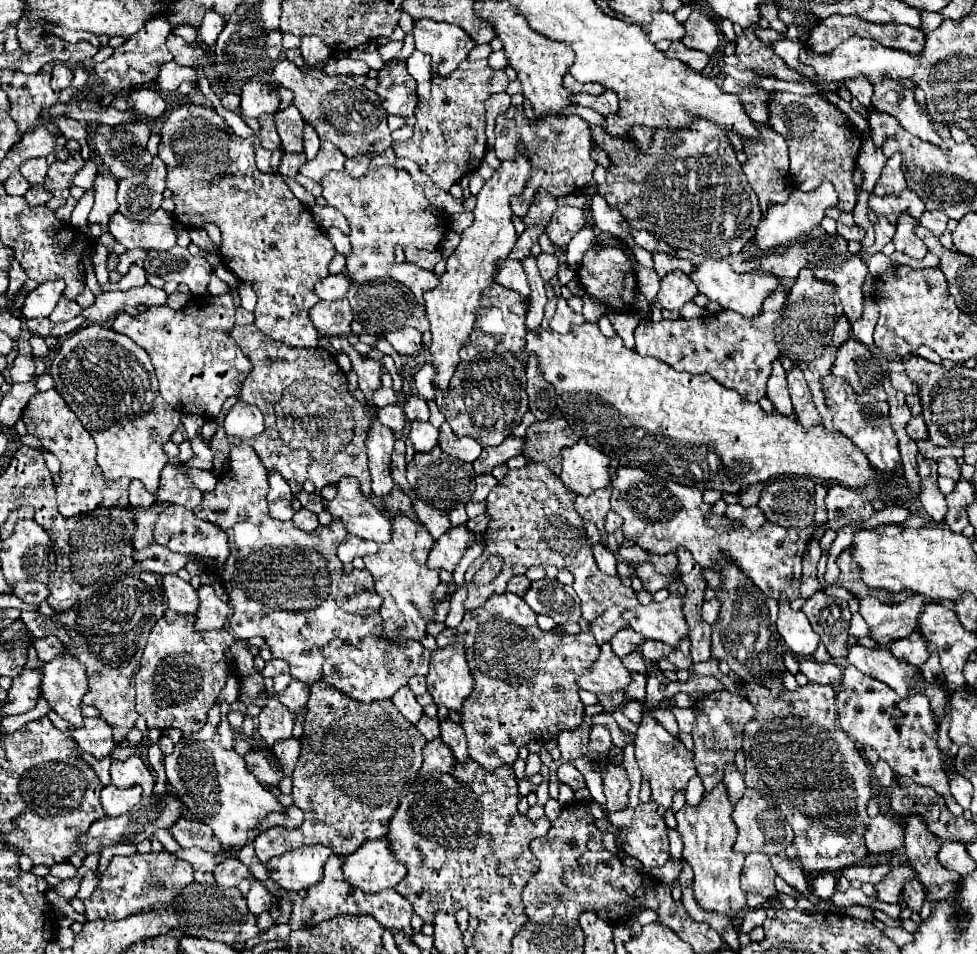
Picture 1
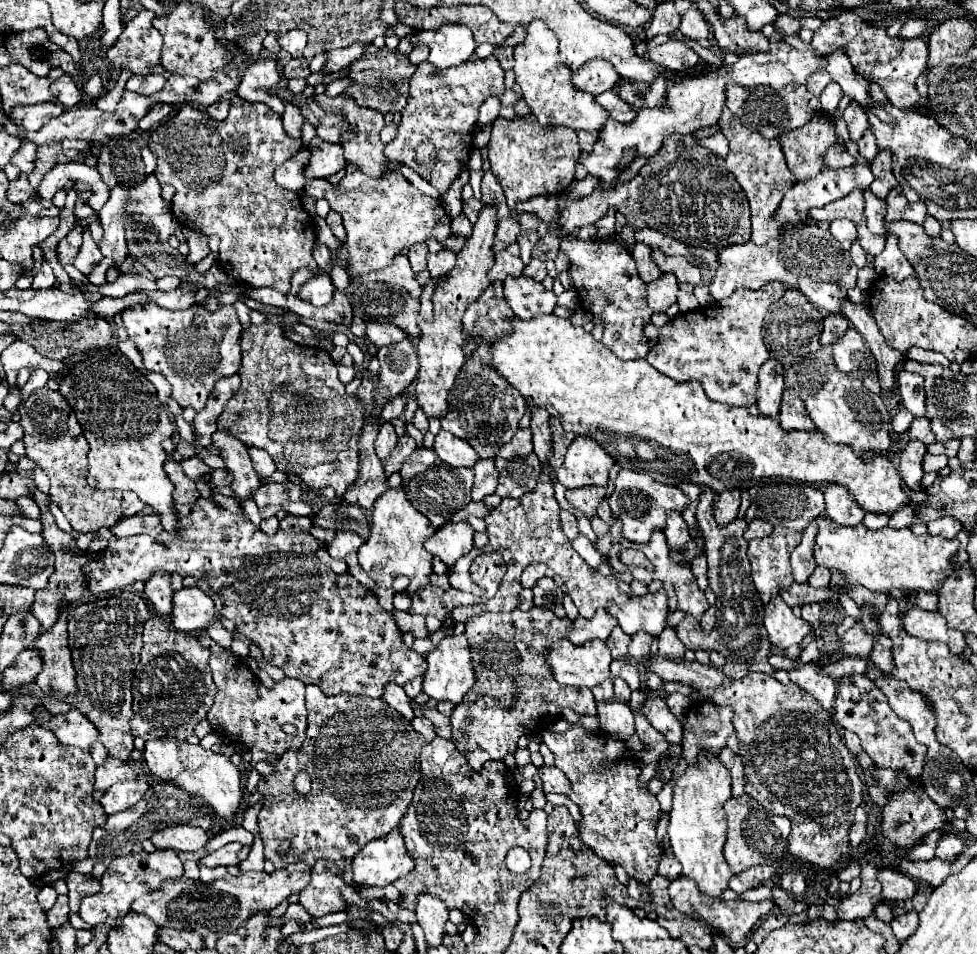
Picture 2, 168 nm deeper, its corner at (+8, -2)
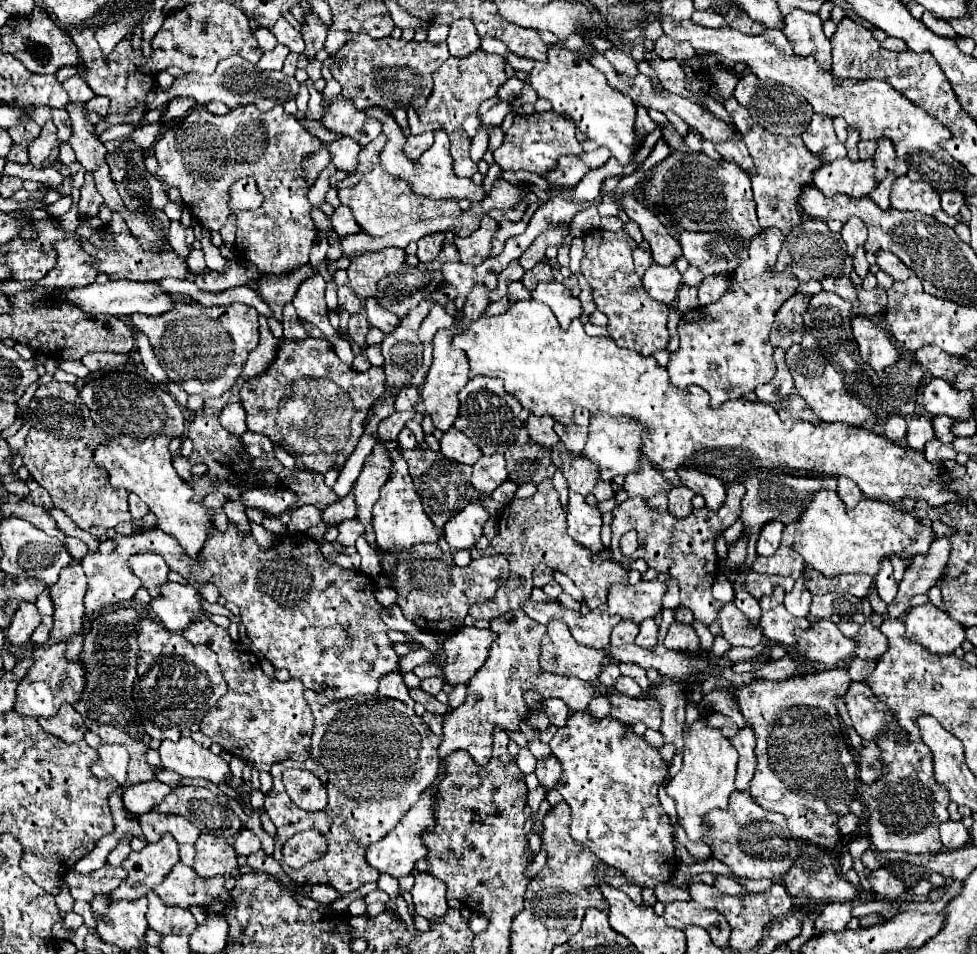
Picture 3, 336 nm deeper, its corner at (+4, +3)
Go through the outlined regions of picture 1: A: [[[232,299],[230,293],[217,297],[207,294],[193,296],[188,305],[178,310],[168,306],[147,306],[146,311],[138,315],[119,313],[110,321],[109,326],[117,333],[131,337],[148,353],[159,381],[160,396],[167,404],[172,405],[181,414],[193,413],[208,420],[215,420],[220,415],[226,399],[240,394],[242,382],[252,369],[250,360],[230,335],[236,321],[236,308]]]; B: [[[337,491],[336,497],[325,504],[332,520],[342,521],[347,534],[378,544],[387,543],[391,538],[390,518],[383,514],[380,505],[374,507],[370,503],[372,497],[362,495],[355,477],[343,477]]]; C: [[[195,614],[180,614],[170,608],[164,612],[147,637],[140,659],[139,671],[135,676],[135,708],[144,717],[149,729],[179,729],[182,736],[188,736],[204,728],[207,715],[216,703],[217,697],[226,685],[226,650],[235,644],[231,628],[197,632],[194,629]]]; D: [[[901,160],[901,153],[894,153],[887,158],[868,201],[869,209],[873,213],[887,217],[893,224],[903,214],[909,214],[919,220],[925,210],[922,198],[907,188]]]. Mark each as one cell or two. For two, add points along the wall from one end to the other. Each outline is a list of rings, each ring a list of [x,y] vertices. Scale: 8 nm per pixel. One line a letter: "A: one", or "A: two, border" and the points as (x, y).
A: one
B: one
C: one
D: two, border (906, 188), (899, 192), (883, 195), (872, 194)

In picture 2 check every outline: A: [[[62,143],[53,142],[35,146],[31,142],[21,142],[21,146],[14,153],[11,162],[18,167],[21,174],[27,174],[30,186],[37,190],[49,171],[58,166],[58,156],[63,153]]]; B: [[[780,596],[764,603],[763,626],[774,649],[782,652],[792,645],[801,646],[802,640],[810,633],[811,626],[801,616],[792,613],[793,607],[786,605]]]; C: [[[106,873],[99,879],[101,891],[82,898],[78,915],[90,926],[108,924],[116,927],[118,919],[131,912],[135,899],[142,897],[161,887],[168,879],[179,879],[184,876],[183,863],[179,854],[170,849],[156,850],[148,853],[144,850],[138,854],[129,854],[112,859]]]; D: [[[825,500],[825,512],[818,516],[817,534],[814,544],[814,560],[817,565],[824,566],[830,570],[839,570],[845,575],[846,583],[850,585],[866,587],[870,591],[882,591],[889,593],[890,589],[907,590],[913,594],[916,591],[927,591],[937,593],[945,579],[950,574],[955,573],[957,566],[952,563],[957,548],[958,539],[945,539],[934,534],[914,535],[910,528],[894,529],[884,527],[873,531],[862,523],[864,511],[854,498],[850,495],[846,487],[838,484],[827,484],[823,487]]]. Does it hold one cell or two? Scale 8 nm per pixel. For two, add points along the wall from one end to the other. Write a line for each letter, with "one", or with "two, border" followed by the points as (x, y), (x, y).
A: two, border (37, 146), (33, 169), (29, 175)
B: one
C: one
D: two, border (825, 512), (832, 521), (839, 525), (855, 526), (861, 523)

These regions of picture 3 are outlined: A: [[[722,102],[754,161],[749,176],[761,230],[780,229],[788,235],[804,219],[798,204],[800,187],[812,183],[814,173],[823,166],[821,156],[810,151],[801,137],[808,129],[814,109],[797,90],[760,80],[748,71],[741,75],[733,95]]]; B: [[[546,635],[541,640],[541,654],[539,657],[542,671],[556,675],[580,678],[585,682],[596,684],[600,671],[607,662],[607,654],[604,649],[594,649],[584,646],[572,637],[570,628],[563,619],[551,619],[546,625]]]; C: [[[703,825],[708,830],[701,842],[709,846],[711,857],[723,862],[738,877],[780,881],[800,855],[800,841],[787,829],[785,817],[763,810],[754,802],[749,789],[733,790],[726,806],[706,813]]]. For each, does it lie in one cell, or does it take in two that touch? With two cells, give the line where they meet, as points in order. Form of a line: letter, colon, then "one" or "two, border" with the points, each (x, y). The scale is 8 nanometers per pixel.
A: two, border (732, 95), (757, 123), (769, 131), (785, 136), (800, 136)
B: one
C: one

